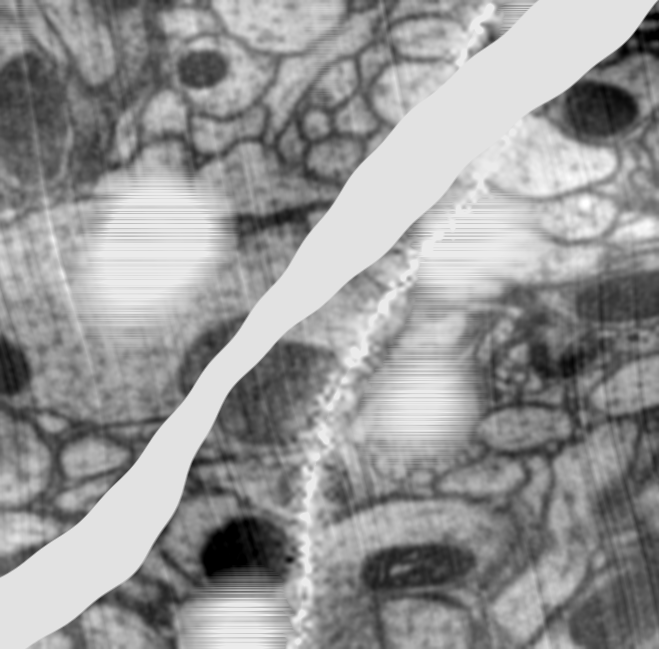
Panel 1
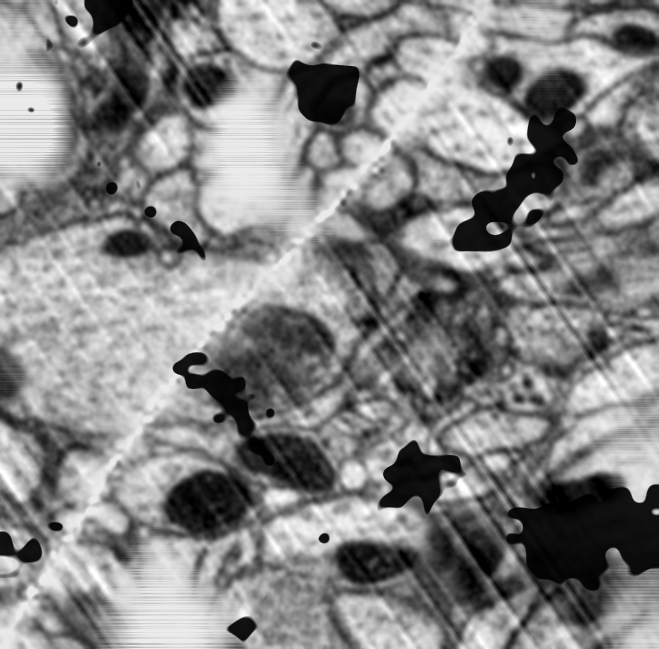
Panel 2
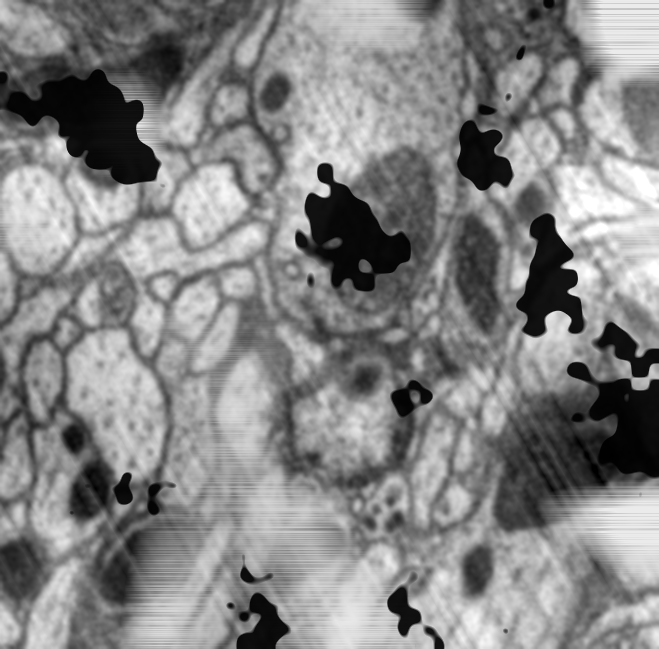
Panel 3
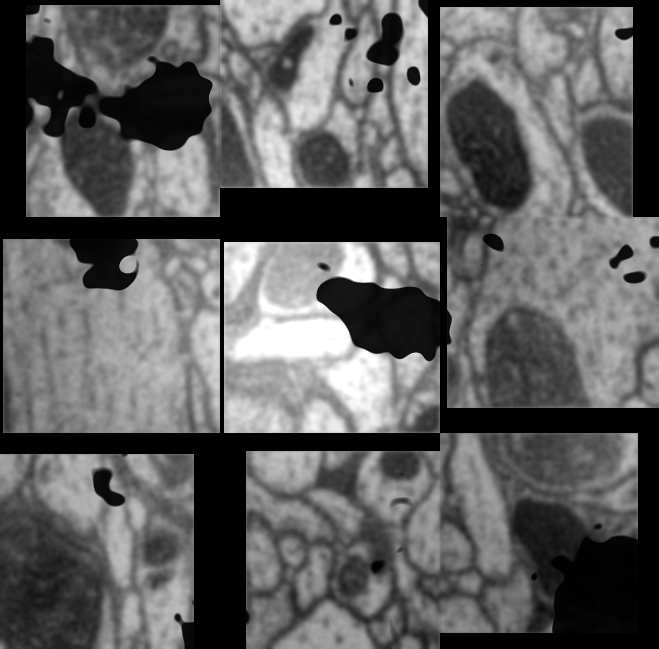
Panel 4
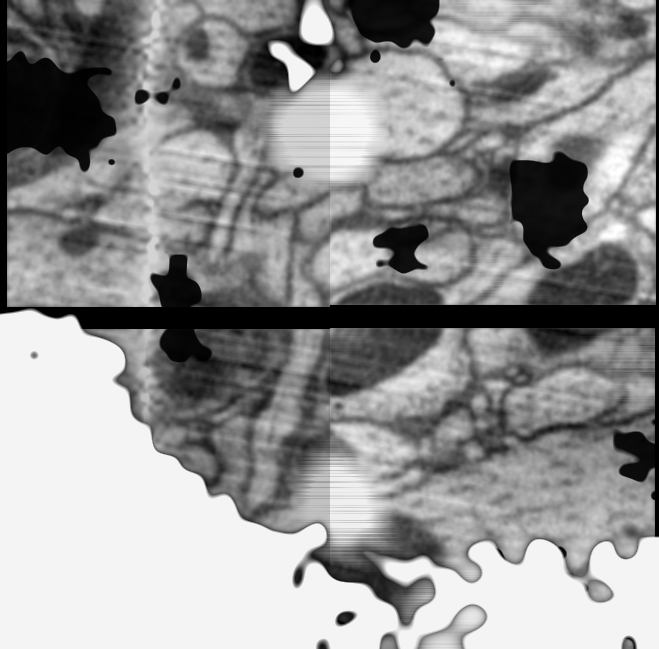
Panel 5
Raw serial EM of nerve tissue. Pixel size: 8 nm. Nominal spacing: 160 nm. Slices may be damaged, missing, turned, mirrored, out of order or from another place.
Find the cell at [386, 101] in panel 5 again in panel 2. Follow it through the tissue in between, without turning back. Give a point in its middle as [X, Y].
[441, 105]

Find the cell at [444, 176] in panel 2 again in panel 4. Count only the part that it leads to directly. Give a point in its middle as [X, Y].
[621, 53]

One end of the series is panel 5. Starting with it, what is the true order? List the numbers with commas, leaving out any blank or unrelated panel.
5, 4, 3, 2, 1

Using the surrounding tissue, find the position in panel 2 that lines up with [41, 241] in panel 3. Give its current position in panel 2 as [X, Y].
[280, 36]

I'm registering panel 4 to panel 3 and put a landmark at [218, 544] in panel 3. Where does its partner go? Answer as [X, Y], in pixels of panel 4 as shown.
[568, 140]

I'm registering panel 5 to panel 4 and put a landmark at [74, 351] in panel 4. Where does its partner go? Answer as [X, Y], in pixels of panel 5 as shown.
[581, 542]

